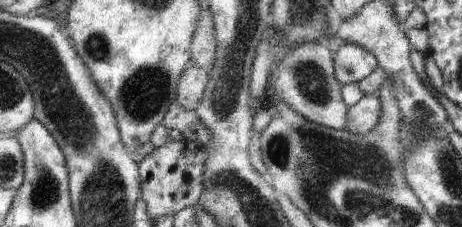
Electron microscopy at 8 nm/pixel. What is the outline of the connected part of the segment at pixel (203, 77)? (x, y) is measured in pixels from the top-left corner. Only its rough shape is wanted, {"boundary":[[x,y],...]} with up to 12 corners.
{"boundary":[[198,66],[182,75],[176,101],[187,110],[202,103],[210,74]]}

